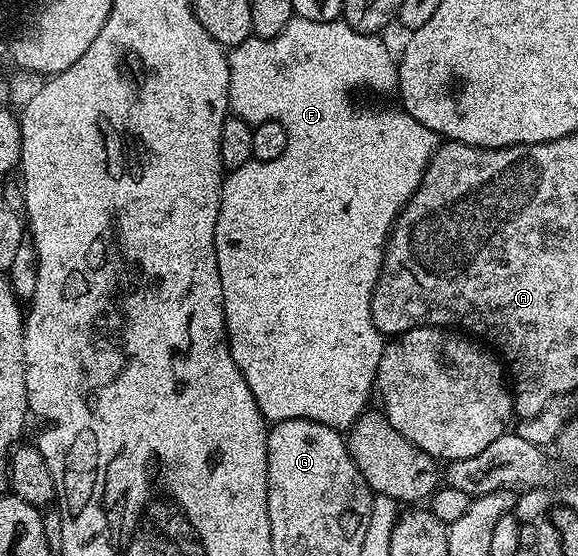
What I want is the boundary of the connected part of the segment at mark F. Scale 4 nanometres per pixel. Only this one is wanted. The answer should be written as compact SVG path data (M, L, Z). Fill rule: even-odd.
M298 17L291 18L287 25L282 29L281 33L277 33L272 39L252 37L246 39L241 45L230 48L227 56L227 64L229 65L229 111L230 114L241 117L246 123L252 125L256 123L264 123L265 121L277 121L281 125L285 125L287 135L289 136L289 145L285 145L285 153L281 153L281 157L277 157L273 161L261 161L260 159L252 159L250 163L241 165L241 169L230 172L223 180L223 188L221 189L221 201L219 202L219 212L217 213L217 225L215 226L215 252L217 253L217 269L221 277L221 289L223 290L223 320L227 326L227 348L231 350L233 361L237 365L239 372L245 377L245 381L249 385L249 389L253 393L253 397L257 401L257 405L261 409L264 419L272 424L281 421L289 421L290 419L308 419L309 421L317 421L324 423L336 429L349 429L359 420L359 416L368 410L369 403L367 398L371 395L371 389L376 386L378 377L378 365L381 364L383 348L385 346L385 336L381 334L373 325L373 315L371 313L371 295L375 292L375 286L379 280L381 273L381 265L383 264L383 252L387 250L387 238L391 235L391 228L395 226L395 218L398 217L400 209L409 201L409 197L413 197L413 193L421 185L421 177L425 173L425 169L429 165L429 161L433 157L433 153L439 148L441 136L433 129L429 129L425 125L421 125L421 121L417 121L410 113L402 109L396 111L359 111L356 115L350 115L347 112L346 99L350 97L351 90L354 87L364 87L367 91L391 91L394 92L399 86L399 69L397 66L396 56L391 56L391 51L382 43L378 34L367 34L365 32L354 31L349 24L339 19L334 19L328 23L321 21L309 21L308 19L300 19Z

